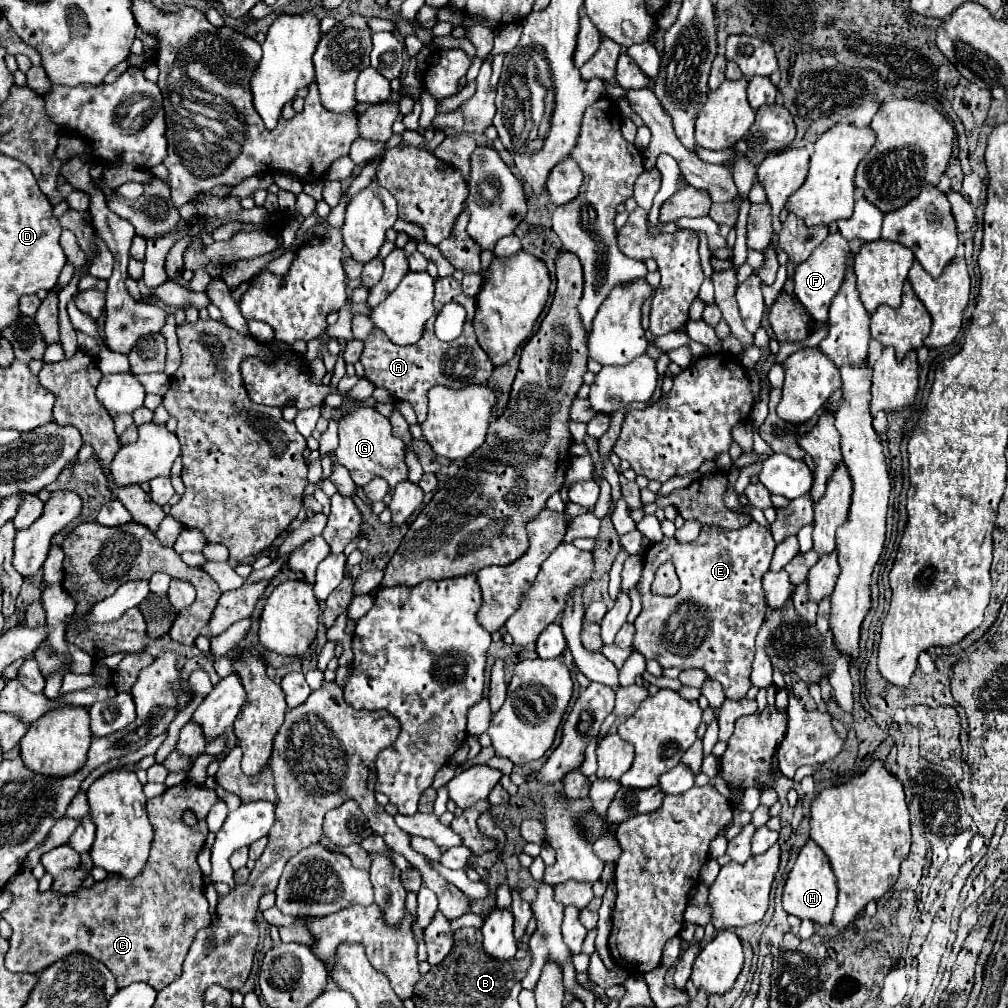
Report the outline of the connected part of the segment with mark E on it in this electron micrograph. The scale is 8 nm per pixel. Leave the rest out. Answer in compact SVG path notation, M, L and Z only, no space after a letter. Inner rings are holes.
M755 521L741 529L703 525L699 537L691 543L679 543L675 537L663 537L659 543L651 543L643 555L643 573L637 583L643 609L635 619L635 649L645 659L655 659L661 667L703 669L705 673L709 673L709 679L715 679L723 685L727 699L743 699L751 687L749 675L755 655L755 637L765 617L765 593L761 587L761 577L765 575L765 571L769 571L773 551L775 541L771 537L771 531ZM667 559L671 559L675 565L681 589L677 595L659 597L651 593L651 583L657 567L663 565Z

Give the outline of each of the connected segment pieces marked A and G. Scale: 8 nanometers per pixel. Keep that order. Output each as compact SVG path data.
M437 277L435 279L435 313L441 311L441 307L449 301L455 301L465 307L467 319L461 337L457 337L451 343L443 343L433 333L433 321L435 315L427 321L425 333L419 339L417 345L399 347L393 345L383 331L373 329L373 333L365 339L365 347L361 353L361 363L365 365L365 377L375 385L387 389L397 401L409 401L417 413L417 423L423 423L427 417L427 391L435 385L445 385L451 389L463 389L467 385L481 385L489 379L493 371L493 363L487 359L485 351L477 345L475 331L473 331L473 315L475 315L475 299L463 293L461 283L455 277Z
M359 407L351 415L339 421L339 447L335 451L339 465L343 465L355 485L367 485L371 479L381 477L395 487L399 481L407 479L407 463L405 463L405 445L391 433L391 425L387 417L377 413L373 407Z

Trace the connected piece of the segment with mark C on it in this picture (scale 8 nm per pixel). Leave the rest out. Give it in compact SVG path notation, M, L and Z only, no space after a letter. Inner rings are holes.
M183 781L181 785L169 787L163 795L153 797L147 801L147 815L155 829L155 837L151 843L151 853L147 859L147 865L143 873L131 881L107 875L103 881L95 883L93 887L81 887L73 895L57 897L53 891L39 893L37 879L31 871L21 869L11 883L7 883L7 889L13 893L13 903L7 911L1 913L1 917L13 927L13 935L9 939L11 947L7 951L5 963L9 971L23 971L23 973L37 973L43 971L43 967L49 967L55 963L55 959L61 959L63 955L71 955L75 951L85 951L89 955L95 955L101 963L109 967L109 971L115 975L117 987L123 989L135 981L143 981L151 985L155 991L161 991L171 981L175 981L181 975L181 965L187 957L191 939L195 937L195 931L207 927L211 923L209 915L209 903L205 899L205 885L203 885L203 873L197 865L197 853L205 843L205 837L209 833L205 817L213 803L217 803L217 795L209 791L207 787L195 787L191 781ZM185 811L193 811L197 817L197 825L181 825L181 817Z

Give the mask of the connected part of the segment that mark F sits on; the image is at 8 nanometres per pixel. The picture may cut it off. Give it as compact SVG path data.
M833 233L819 247L815 247L815 251L809 255L809 259L805 259L803 263L799 263L795 267L795 277L793 277L795 295L815 321L821 321L821 323L827 321L827 311L829 311L831 299L841 289L847 253L851 253L851 243L847 239L843 239L839 233Z

